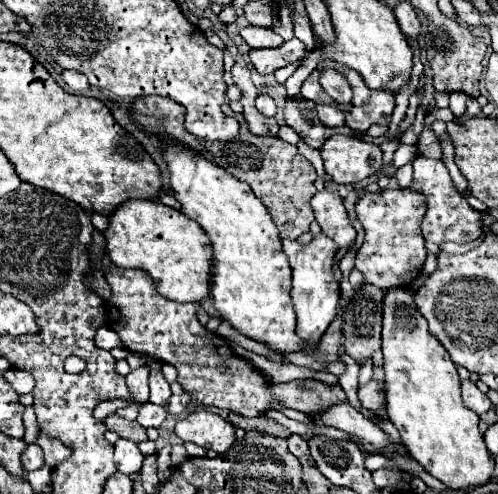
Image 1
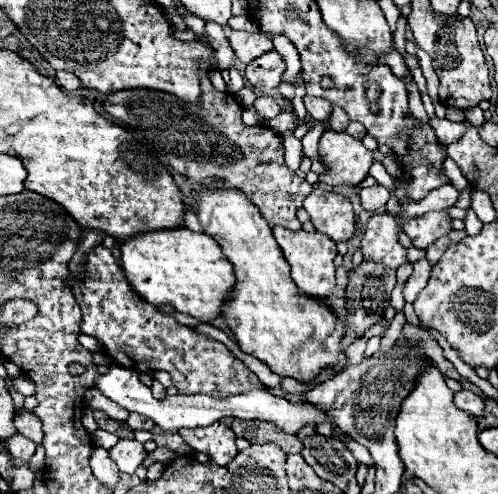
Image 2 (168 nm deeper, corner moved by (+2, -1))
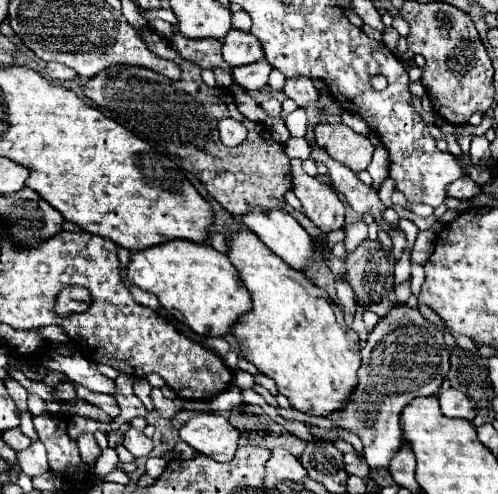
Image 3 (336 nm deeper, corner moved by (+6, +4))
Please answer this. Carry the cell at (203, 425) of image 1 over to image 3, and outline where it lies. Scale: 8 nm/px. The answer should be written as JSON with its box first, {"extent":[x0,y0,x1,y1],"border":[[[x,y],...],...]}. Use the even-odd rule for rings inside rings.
{"extent":[180,413,240,461],"border":[[[198,413],[182,426],[180,437],[214,461],[232,461],[240,433],[220,415]]]}

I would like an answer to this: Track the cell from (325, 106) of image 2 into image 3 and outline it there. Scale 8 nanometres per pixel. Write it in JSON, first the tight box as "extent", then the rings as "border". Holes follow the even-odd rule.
{"extent":[282,75,318,105],"border":[[[304,75],[286,79],[282,91],[284,91],[286,97],[296,101],[296,105],[306,105],[306,103],[316,103],[318,101],[318,91],[312,85],[312,79],[308,79]]]}

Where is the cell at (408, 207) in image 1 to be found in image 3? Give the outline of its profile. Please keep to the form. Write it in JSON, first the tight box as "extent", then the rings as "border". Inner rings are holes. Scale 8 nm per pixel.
{"extent":[448,177,482,199],"border":[[[462,177],[454,181],[448,189],[448,197],[456,197],[456,199],[474,199],[480,193],[482,193],[482,187],[476,185],[470,177]]]}

